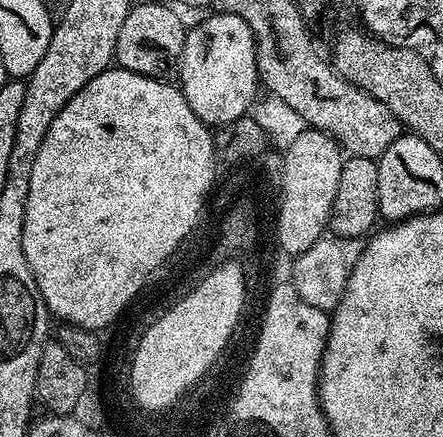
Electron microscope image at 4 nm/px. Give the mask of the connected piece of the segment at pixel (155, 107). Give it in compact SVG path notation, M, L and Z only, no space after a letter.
M110 67L95 75L65 106L57 112L43 143L39 155L35 155L35 167L31 167L31 183L25 200L25 222L21 232L23 255L33 272L35 283L45 300L45 307L58 322L78 325L81 329L98 331L105 329L113 320L120 318L127 307L127 298L137 285L141 286L145 273L160 270L174 255L173 252L185 241L185 236L197 225L197 216L205 205L205 196L214 192L213 180L217 177L219 158L215 148L215 137L210 126L204 125L191 111L187 99L176 84L156 77L144 77L135 71Z

